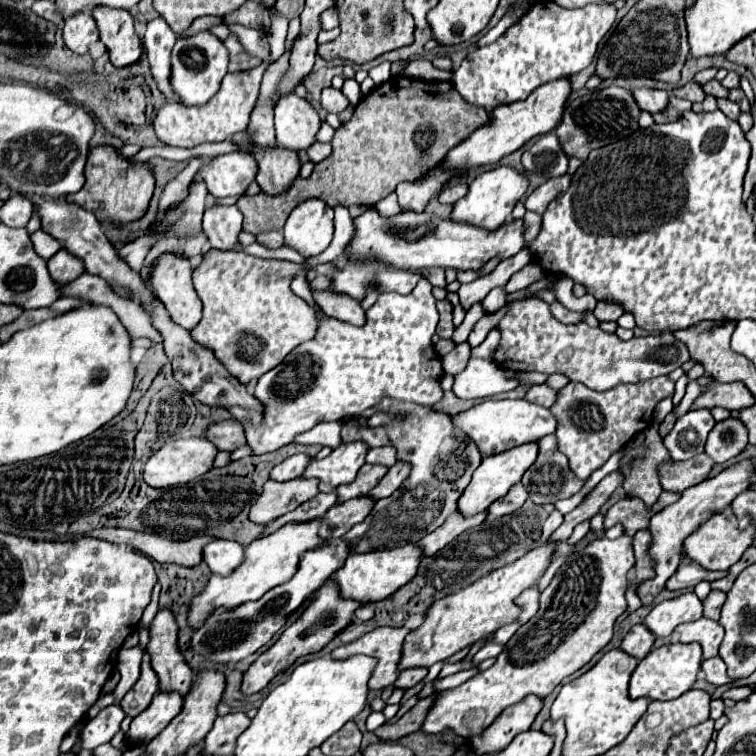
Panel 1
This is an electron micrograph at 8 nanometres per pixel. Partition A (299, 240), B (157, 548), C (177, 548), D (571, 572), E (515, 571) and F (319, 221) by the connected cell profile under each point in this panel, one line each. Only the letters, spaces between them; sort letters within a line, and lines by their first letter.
A F
B C
D
E

